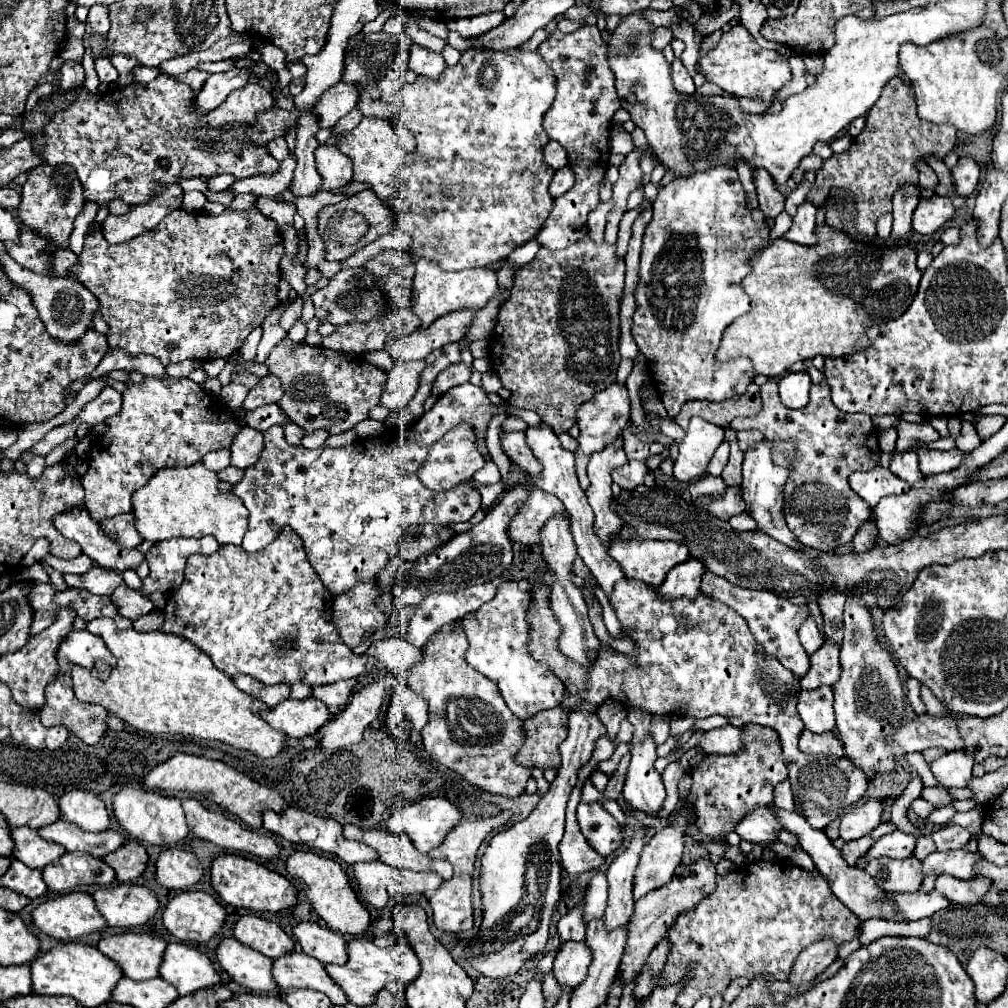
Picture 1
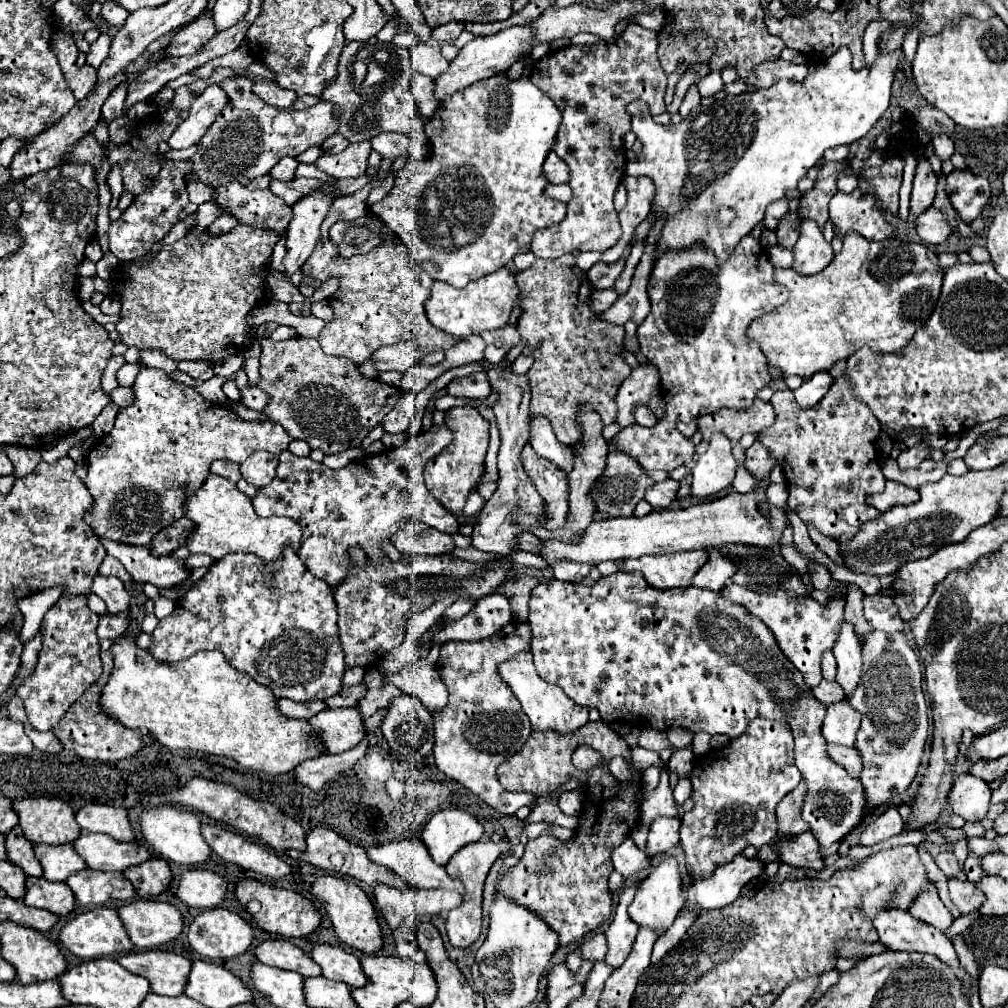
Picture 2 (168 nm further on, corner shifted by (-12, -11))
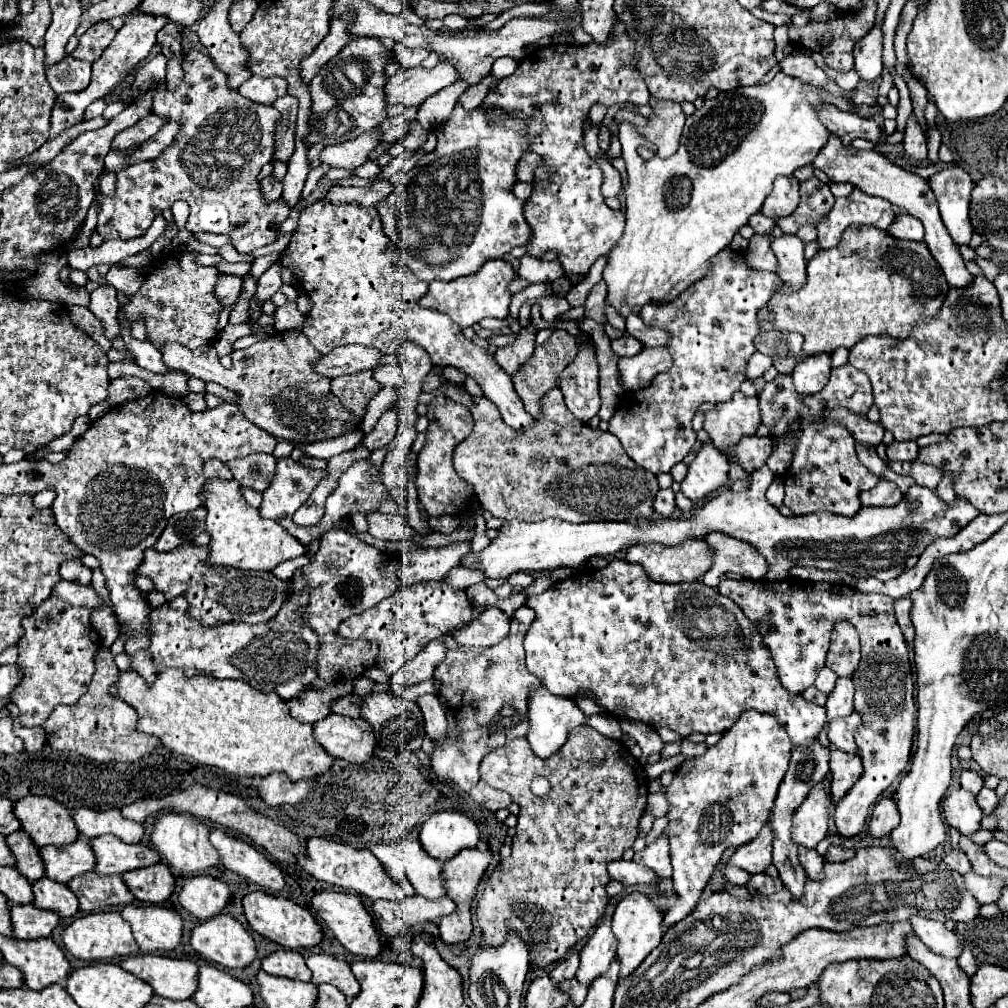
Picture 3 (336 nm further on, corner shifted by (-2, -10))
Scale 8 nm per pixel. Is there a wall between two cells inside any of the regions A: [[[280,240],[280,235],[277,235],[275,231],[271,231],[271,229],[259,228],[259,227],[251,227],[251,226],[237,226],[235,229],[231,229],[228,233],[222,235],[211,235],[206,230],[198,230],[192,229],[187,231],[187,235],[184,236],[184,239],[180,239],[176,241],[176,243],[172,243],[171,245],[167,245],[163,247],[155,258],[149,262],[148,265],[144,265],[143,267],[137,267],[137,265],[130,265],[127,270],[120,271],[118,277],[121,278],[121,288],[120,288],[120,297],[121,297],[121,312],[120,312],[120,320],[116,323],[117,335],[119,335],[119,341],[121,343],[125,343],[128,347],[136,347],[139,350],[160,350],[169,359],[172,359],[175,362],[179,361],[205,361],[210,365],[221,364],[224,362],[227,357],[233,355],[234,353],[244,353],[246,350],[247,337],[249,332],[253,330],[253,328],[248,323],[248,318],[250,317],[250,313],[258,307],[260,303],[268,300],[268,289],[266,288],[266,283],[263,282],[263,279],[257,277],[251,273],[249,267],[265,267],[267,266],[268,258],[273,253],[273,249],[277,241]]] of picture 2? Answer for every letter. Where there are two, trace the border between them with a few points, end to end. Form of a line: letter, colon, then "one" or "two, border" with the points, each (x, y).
A: one

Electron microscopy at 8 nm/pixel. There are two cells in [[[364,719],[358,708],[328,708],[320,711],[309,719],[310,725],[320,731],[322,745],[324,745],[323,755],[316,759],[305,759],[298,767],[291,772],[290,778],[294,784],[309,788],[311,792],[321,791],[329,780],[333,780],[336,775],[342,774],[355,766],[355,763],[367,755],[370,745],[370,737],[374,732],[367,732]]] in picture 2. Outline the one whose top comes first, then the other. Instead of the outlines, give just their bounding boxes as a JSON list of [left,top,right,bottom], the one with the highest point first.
[[309,708,367,753],[290,732,374,792]]

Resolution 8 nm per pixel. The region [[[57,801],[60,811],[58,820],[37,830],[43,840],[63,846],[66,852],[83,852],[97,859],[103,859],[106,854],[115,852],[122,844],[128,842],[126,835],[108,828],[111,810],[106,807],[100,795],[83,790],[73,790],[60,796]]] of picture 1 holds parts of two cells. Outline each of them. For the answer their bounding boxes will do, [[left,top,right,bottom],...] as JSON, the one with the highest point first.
[[58,790,111,832],[37,817,128,859]]

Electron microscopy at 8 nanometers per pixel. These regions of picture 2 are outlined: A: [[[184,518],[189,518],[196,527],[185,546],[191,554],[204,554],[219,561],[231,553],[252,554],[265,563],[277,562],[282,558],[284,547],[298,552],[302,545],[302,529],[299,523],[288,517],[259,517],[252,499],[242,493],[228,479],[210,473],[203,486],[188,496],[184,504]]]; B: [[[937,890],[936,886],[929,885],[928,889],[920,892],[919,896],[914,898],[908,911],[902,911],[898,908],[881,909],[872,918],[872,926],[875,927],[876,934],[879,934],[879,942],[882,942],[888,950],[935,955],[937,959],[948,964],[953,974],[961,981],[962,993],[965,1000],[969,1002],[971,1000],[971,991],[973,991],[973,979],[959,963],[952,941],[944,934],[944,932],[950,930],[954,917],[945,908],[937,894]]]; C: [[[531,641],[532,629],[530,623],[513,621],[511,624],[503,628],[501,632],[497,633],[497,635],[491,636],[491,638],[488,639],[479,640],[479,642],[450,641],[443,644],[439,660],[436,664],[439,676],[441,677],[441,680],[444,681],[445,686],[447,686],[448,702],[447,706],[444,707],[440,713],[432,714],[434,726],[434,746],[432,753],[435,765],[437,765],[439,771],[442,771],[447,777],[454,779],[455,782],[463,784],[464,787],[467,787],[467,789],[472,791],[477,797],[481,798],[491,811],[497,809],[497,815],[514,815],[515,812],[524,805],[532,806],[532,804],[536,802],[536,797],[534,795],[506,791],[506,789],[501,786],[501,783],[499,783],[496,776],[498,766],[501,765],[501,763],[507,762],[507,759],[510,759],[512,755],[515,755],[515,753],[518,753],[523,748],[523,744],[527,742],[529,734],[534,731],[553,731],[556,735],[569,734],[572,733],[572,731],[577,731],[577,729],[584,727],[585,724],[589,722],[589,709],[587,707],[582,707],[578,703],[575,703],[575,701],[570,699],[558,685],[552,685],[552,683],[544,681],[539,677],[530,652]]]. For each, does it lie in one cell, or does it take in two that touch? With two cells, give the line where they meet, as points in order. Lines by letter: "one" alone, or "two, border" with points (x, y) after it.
A: one
B: two, border (907, 912), (925, 922), (943, 932)
C: two, border (529, 652), (517, 652), (503, 661), (497, 667), (497, 671), (518, 700), (532, 731)

